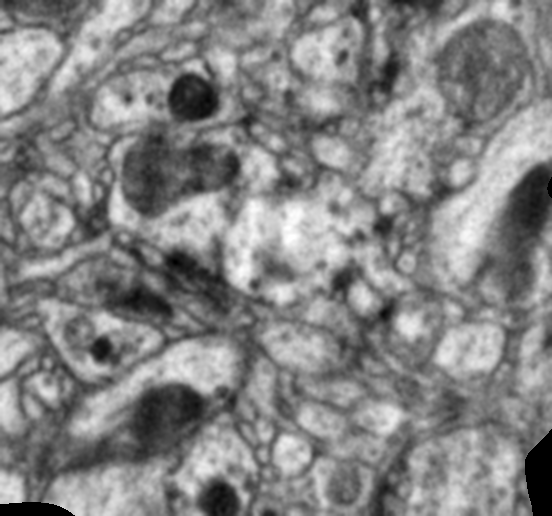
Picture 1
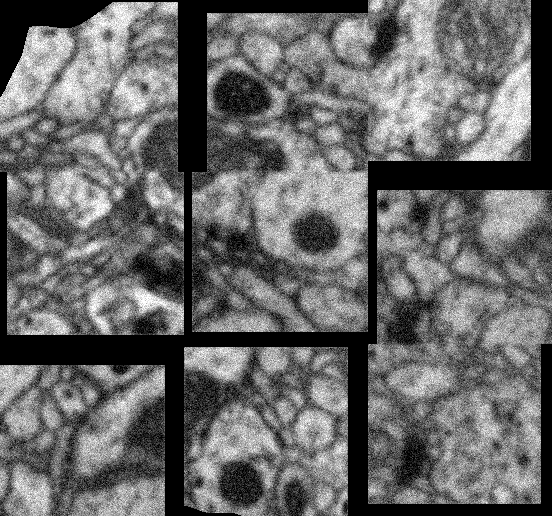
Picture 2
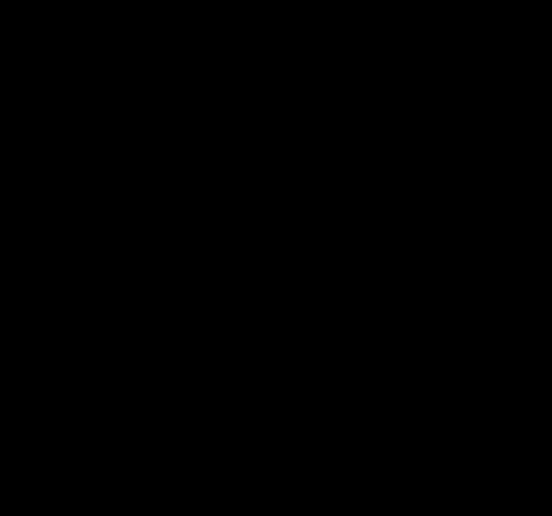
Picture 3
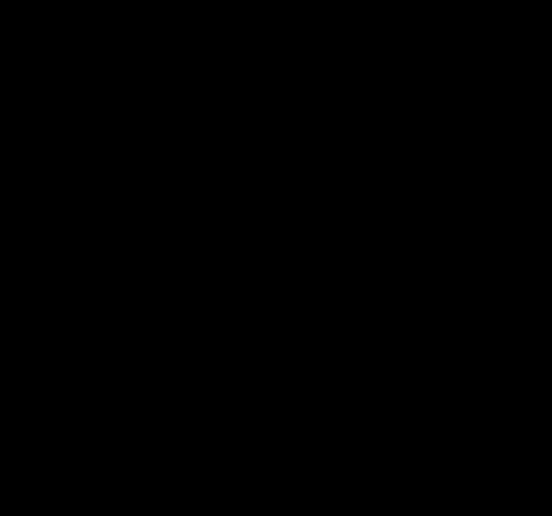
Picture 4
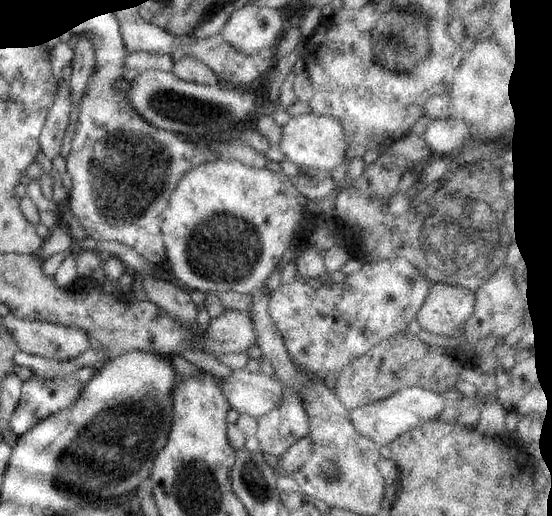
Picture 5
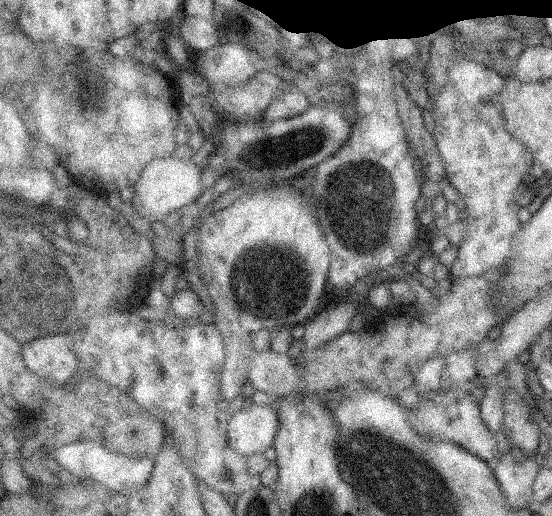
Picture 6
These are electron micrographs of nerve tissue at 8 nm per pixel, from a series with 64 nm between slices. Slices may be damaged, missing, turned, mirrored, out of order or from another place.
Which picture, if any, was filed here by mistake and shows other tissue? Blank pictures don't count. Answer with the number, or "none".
none

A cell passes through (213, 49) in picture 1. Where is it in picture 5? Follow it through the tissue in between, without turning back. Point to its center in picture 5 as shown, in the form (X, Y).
(139, 36)

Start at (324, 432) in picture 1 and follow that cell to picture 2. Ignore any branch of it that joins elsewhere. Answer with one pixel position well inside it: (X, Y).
(325, 393)

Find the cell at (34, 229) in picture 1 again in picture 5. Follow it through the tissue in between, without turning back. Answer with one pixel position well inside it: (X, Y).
(0, 141)

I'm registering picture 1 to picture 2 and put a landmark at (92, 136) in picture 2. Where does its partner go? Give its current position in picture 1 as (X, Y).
(73, 143)

